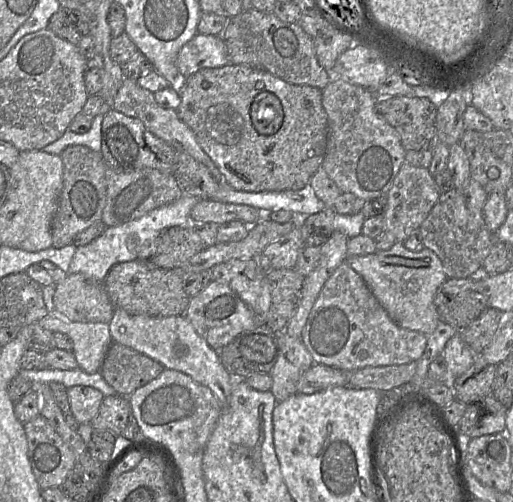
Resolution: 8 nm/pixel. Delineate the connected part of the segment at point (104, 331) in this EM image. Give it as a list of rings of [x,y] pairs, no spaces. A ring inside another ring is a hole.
[[[56,310],[48,312],[37,323],[51,332],[64,333],[72,340],[72,353],[79,369],[86,373],[100,371],[112,342],[107,323],[71,321]]]

